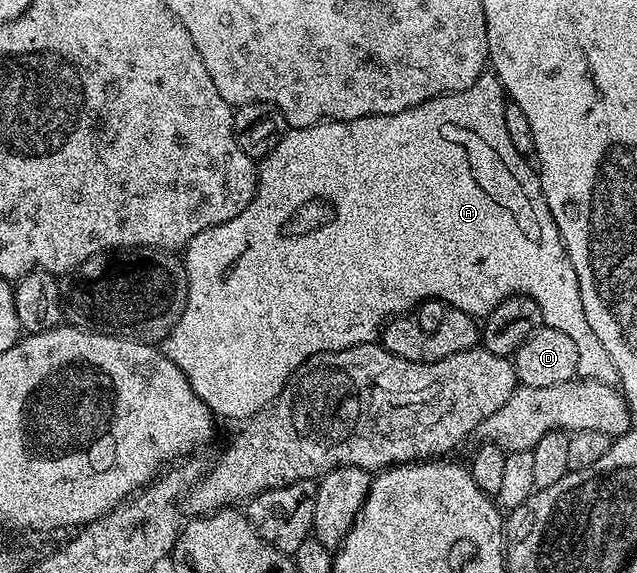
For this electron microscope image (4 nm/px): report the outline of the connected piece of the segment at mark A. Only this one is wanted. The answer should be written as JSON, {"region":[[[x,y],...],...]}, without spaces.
{"region":[[[492,71],[482,73],[476,79],[476,83],[472,83],[472,87],[468,87],[464,91],[456,91],[455,93],[446,93],[443,97],[433,97],[431,101],[420,103],[416,107],[408,107],[399,113],[392,115],[372,115],[371,117],[361,117],[360,119],[352,119],[351,121],[322,121],[319,125],[312,127],[304,127],[303,129],[290,129],[284,135],[284,139],[280,139],[280,143],[276,143],[276,147],[272,147],[269,155],[261,158],[258,170],[258,186],[254,192],[252,203],[248,203],[248,207],[244,207],[244,211],[240,211],[240,215],[236,215],[236,219],[228,219],[228,223],[220,223],[216,227],[208,227],[204,231],[200,231],[200,235],[193,237],[184,250],[184,264],[186,266],[186,278],[188,279],[188,299],[184,311],[180,315],[180,319],[176,323],[176,327],[164,342],[164,352],[168,359],[172,359],[172,363],[176,363],[176,367],[180,367],[180,371],[184,371],[184,375],[188,379],[188,383],[192,387],[195,395],[208,406],[210,412],[215,418],[231,417],[237,423],[245,422],[247,419],[254,417],[256,411],[260,411],[264,406],[271,405],[280,395],[282,388],[290,382],[290,376],[299,369],[300,366],[309,358],[314,357],[318,353],[331,353],[332,351],[344,351],[348,347],[356,347],[357,345],[369,345],[377,342],[380,337],[380,330],[391,317],[395,315],[406,315],[411,312],[410,308],[413,305],[418,305],[421,301],[426,301],[429,297],[435,297],[438,301],[447,301],[445,304],[451,309],[459,309],[465,313],[470,313],[475,319],[485,318],[486,314],[492,312],[504,299],[508,299],[512,295],[519,293],[525,297],[536,299],[536,307],[540,307],[540,315],[545,328],[555,329],[556,331],[564,331],[564,335],[568,335],[572,339],[572,343],[576,343],[576,353],[578,355],[578,377],[583,381],[599,381],[605,385],[617,386],[619,384],[618,372],[612,362],[608,351],[604,351],[604,343],[600,343],[600,339],[596,339],[596,331],[592,331],[592,327],[588,327],[588,319],[584,319],[584,303],[580,303],[580,287],[576,279],[576,271],[572,267],[572,259],[566,254],[566,248],[562,242],[560,231],[556,227],[556,223],[552,219],[552,211],[548,211],[548,203],[544,199],[544,191],[542,185],[538,181],[538,174],[535,166],[530,165],[527,158],[520,151],[516,151],[516,147],[512,147],[512,138],[508,136],[508,127],[504,127],[504,111],[508,104],[508,98],[503,90],[498,76]]]}

